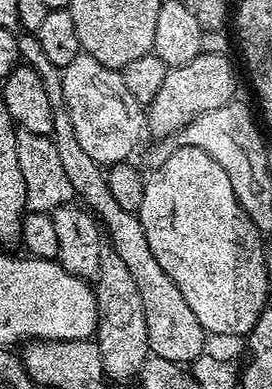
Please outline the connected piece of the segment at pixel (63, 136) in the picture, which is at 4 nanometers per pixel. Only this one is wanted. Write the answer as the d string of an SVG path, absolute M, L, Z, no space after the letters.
M28 33L20 39L20 58L25 64L42 77L42 85L46 88L46 98L50 100L52 114L52 134L50 136L54 149L58 149L58 157L62 161L62 169L70 181L73 192L85 208L94 212L103 234L112 247L122 257L123 263L130 269L134 282L138 285L139 296L142 297L143 312L146 317L146 330L149 338L151 354L158 359L174 361L181 365L191 365L200 355L205 354L204 326L194 317L190 305L186 305L186 297L182 297L182 289L172 281L170 273L158 265L158 257L150 250L150 241L146 241L146 229L142 229L137 212L122 209L118 201L114 201L110 193L110 185L105 168L82 149L78 141L78 133L74 133L74 120L70 118L70 105L66 105L66 93L62 89L64 80L61 68L46 57L46 49L38 41L34 33Z

